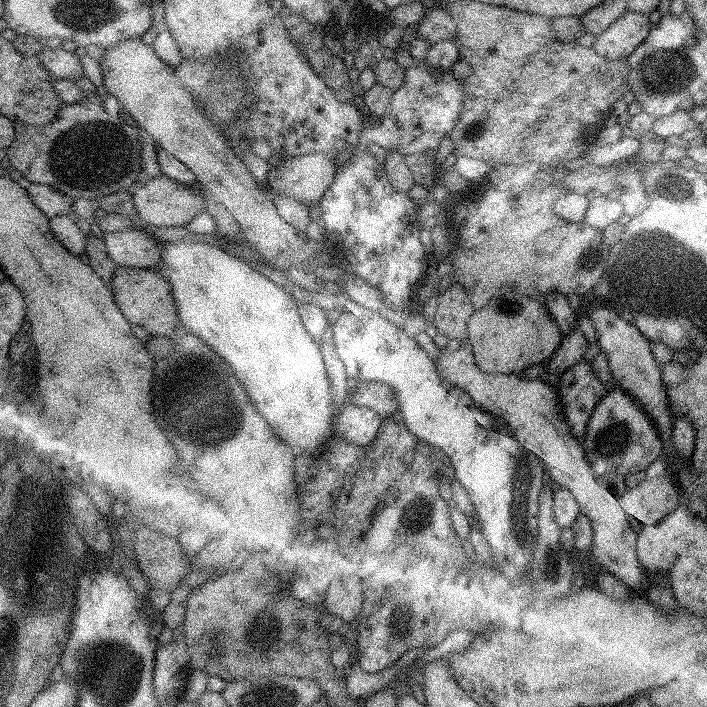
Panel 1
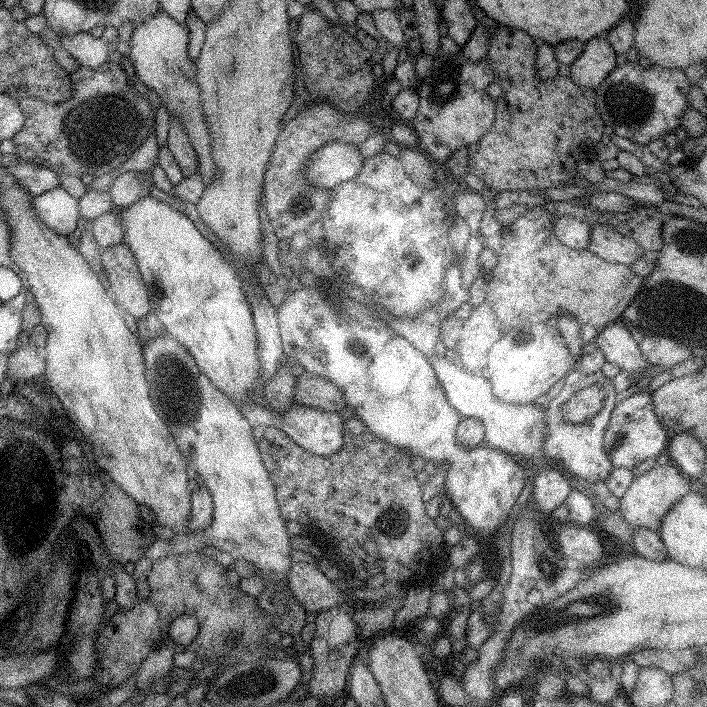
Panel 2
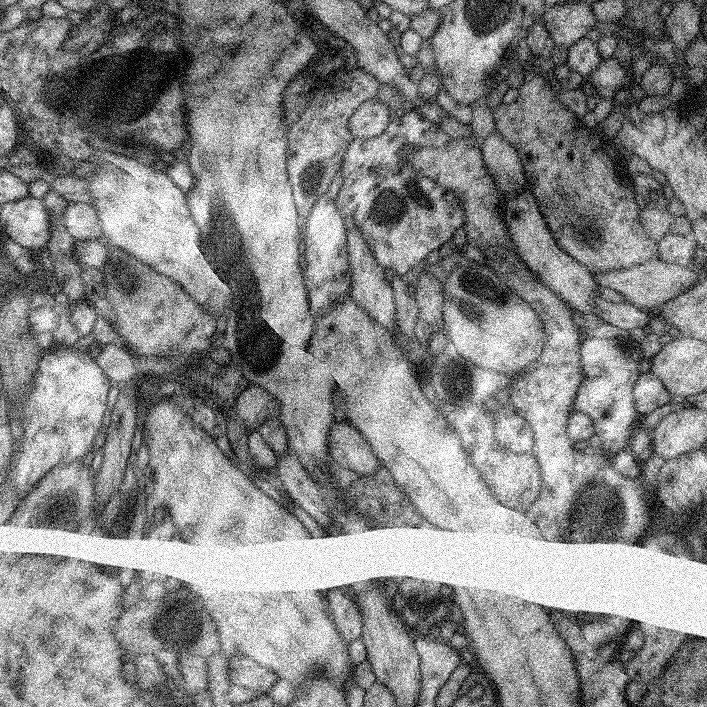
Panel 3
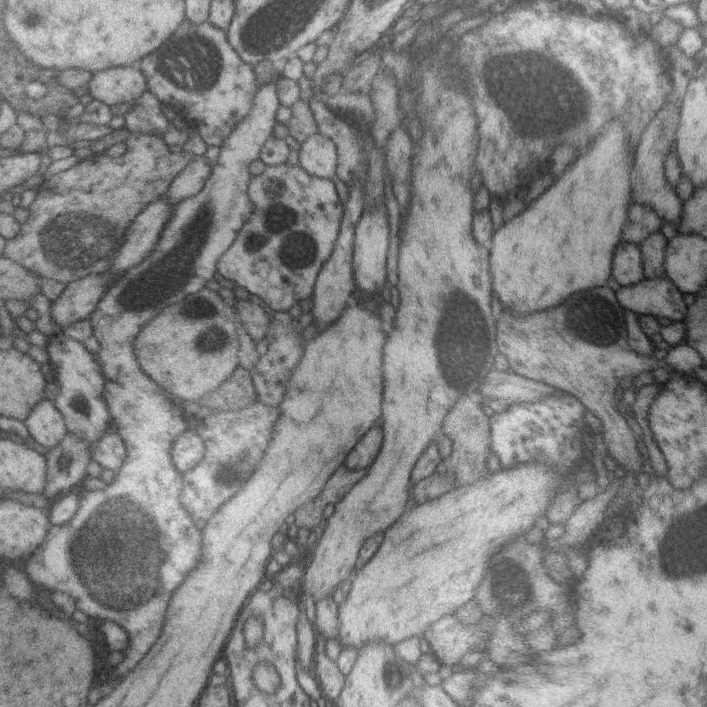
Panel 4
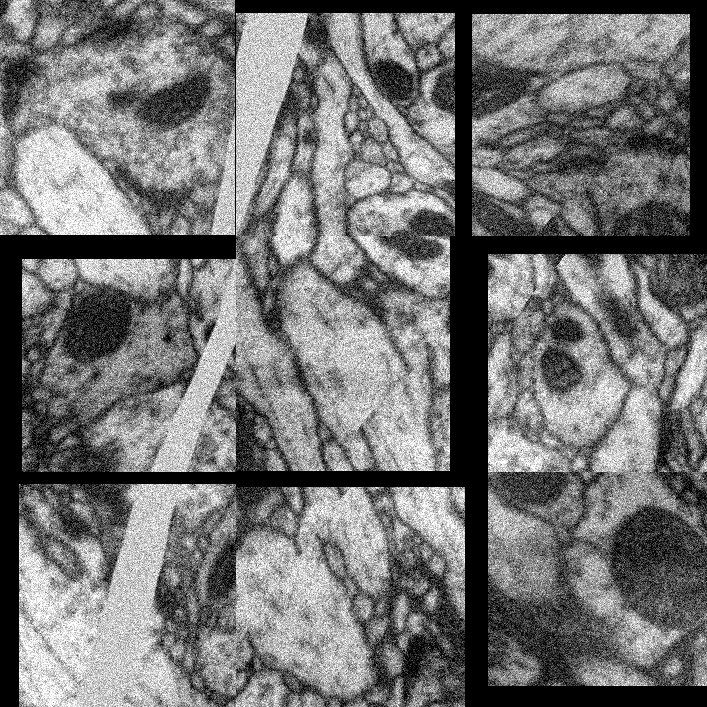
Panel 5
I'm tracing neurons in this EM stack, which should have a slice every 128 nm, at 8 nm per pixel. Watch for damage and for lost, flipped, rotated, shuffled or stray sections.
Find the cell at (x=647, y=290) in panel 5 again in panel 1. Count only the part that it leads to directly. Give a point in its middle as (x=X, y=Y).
(x=678, y=333)

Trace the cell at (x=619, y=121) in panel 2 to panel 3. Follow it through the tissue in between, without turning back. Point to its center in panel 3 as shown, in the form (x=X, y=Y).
(x=583, y=58)

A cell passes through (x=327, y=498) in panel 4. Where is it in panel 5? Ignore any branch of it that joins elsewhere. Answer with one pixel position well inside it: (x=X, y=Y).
(x=404, y=539)

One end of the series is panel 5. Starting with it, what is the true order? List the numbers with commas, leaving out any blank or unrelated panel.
5, 4, 3, 2, 1

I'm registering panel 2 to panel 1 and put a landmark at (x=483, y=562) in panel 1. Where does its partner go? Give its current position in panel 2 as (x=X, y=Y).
(x=467, y=560)

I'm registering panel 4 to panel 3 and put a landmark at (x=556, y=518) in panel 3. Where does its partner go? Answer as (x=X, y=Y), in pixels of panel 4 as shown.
(x=155, y=543)

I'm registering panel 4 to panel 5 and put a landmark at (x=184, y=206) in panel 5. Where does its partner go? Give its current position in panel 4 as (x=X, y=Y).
(x=472, y=207)

